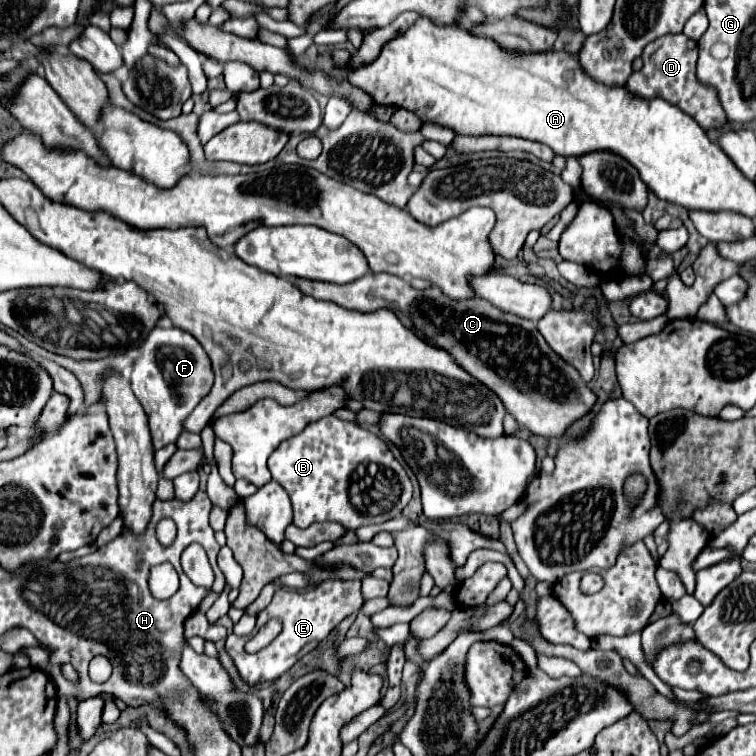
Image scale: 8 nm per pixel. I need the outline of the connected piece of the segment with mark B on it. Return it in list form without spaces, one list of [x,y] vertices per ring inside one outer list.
[[[333,415],[283,441],[269,457],[269,471],[289,493],[297,527],[309,527],[317,521],[335,521],[345,529],[385,523],[401,515],[413,495],[403,465],[393,457],[385,441]]]

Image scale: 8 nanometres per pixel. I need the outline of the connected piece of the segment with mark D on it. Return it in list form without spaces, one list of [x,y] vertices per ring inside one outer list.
[[[667,35],[667,37],[655,39],[645,47],[641,57],[643,57],[643,69],[635,71],[625,83],[625,89],[633,97],[641,97],[641,99],[661,97],[671,105],[677,105],[681,111],[689,113],[705,131],[719,129],[727,123],[727,115],[723,107],[717,103],[717,93],[697,83],[697,77],[695,77],[697,43],[693,39],[685,35]]]

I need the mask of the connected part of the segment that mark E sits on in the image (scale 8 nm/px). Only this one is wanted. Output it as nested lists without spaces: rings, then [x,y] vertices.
[[[329,579],[323,581],[321,585],[309,589],[309,591],[291,591],[287,587],[279,587],[273,595],[273,601],[257,615],[256,626],[253,634],[269,621],[269,619],[281,619],[283,621],[283,631],[261,651],[257,653],[247,653],[245,643],[248,637],[237,637],[229,635],[225,641],[225,651],[233,659],[241,679],[247,685],[263,683],[263,681],[273,681],[279,679],[283,673],[287,673],[303,655],[313,651],[347,615],[355,613],[363,603],[361,597],[361,581],[343,581],[343,579]]]

